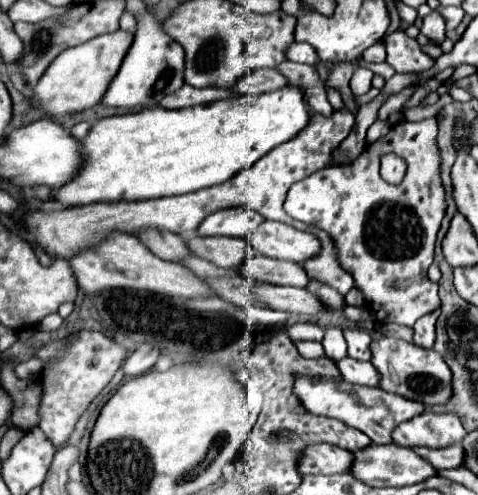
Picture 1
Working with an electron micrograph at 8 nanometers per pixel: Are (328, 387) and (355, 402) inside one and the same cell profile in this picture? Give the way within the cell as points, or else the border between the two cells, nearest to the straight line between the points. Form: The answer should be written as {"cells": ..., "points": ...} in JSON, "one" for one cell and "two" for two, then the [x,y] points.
{"cells":"one","points":[[339,397]]}

